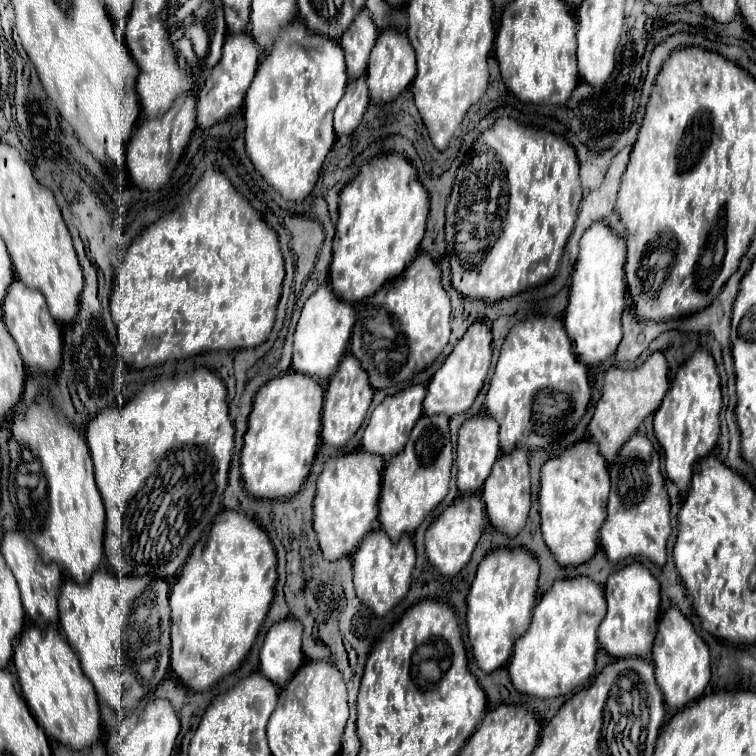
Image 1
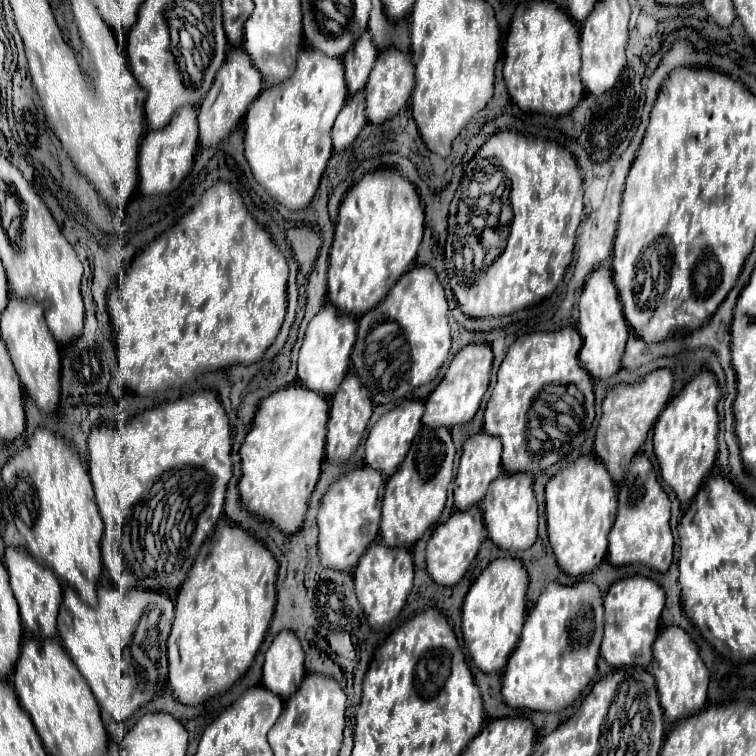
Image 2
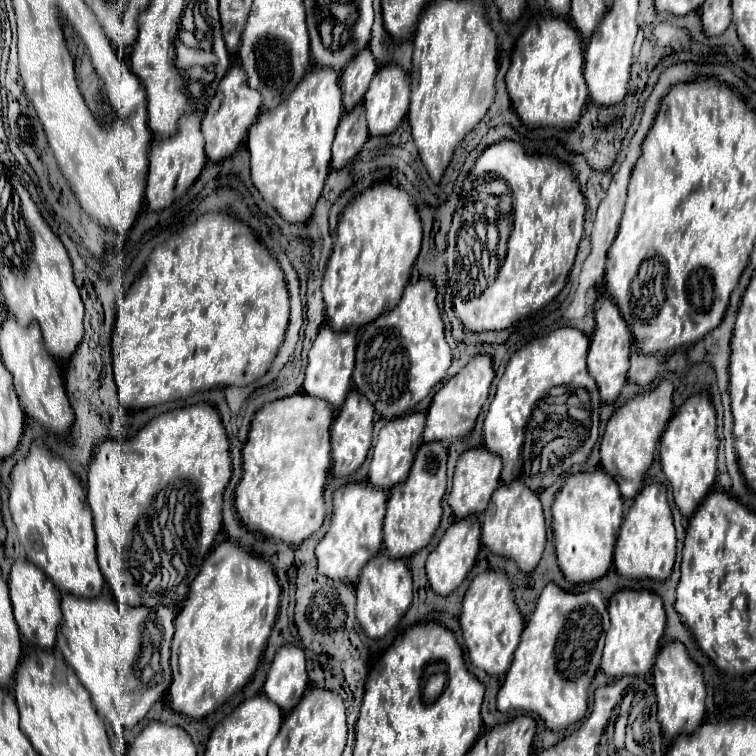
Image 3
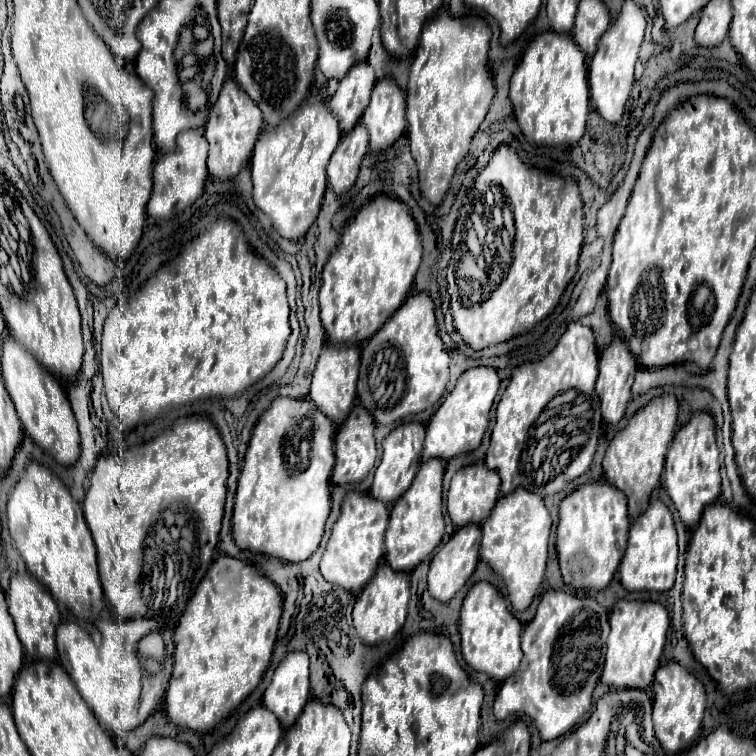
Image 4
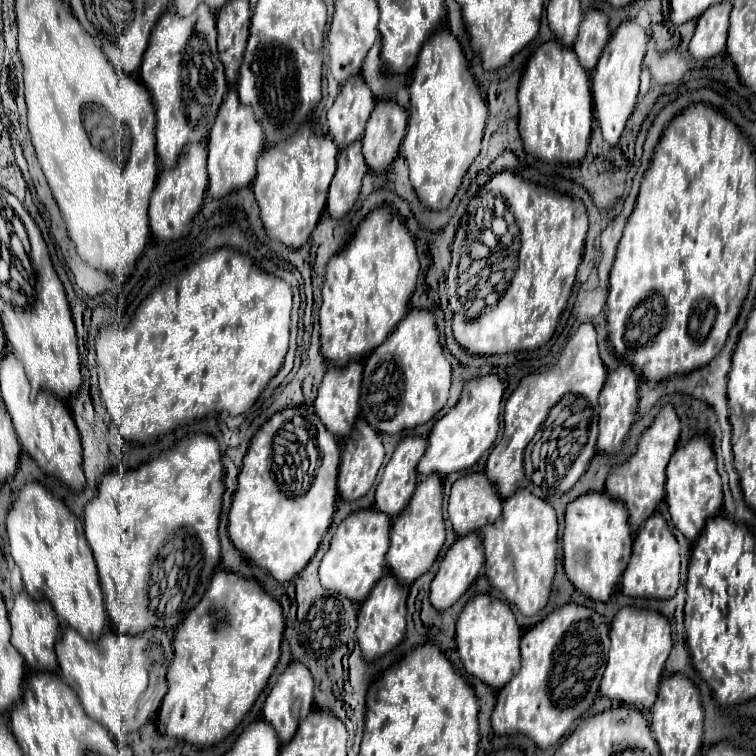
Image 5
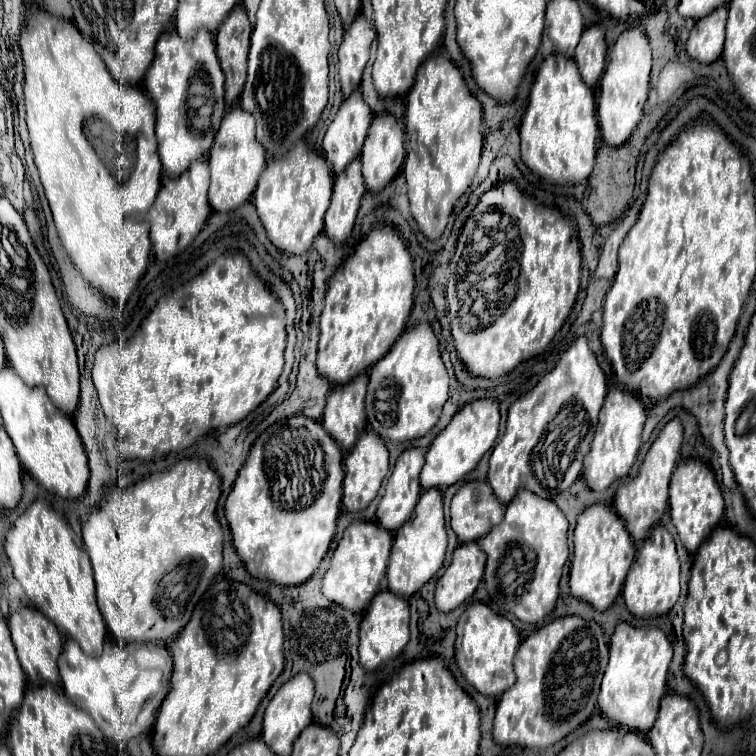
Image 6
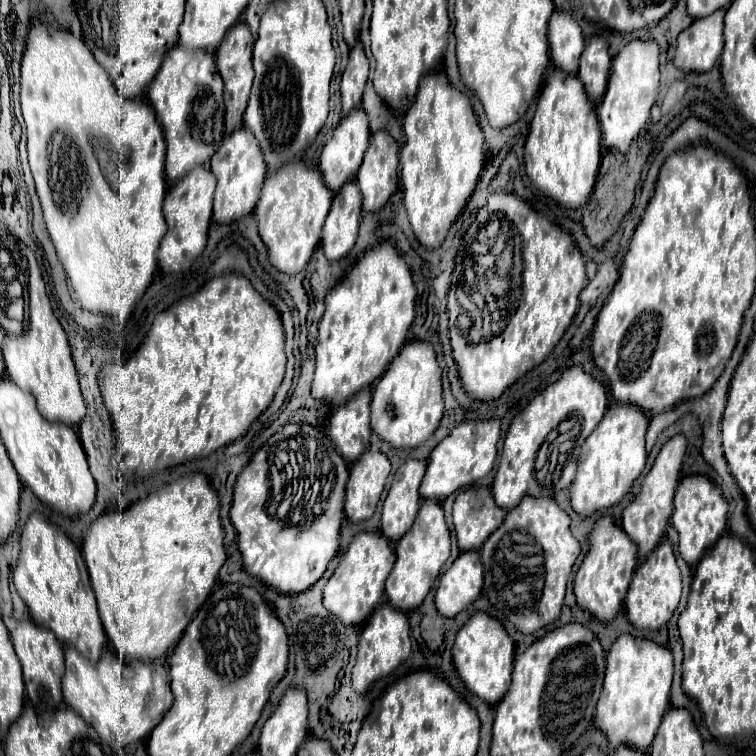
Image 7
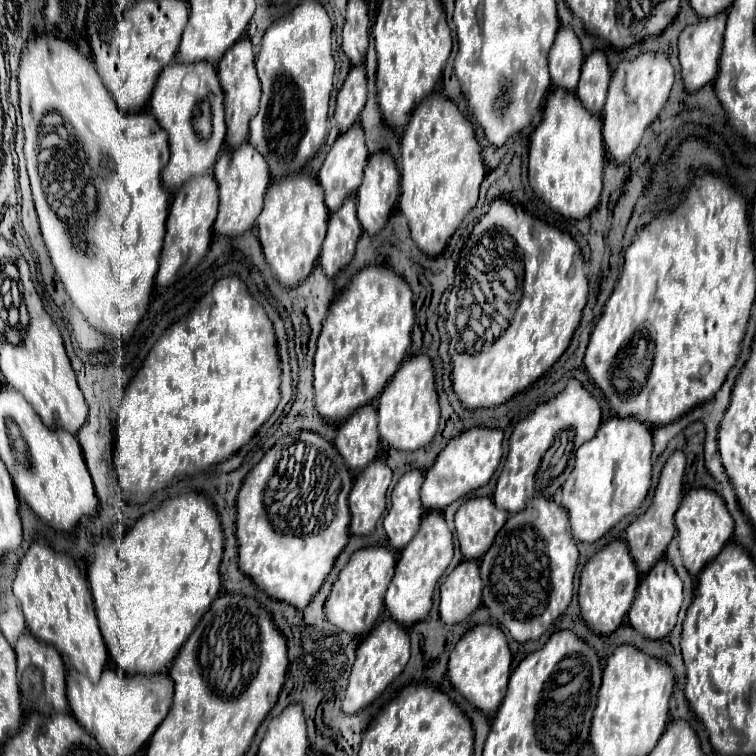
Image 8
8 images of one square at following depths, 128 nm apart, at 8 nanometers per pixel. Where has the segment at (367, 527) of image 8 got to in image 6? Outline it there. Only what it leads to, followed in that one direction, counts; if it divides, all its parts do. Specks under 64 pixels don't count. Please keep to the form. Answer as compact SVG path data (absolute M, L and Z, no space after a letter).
M362 432L358 436L356 444L350 448L350 452L344 460L344 468L346 468L346 478L342 482L344 484L342 504L350 512L364 510L374 500L384 476L388 474L388 450L386 450L382 438L378 434L372 434L372 432Z

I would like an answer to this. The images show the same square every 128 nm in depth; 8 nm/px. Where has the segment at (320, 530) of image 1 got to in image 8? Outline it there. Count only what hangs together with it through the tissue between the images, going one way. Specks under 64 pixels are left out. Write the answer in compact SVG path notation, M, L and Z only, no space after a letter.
M376 544L356 550L350 556L348 564L338 574L338 580L332 584L330 596L324 604L328 620L352 636L366 636L366 632L372 630L372 624L376 624L376 620L380 618L384 594L388 582L394 576L394 568L396 568L396 554L388 546Z

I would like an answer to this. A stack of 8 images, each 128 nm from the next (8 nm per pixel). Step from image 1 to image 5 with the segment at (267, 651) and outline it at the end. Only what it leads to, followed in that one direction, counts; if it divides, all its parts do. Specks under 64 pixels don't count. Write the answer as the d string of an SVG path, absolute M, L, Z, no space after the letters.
M290 662L286 666L286 670L280 674L274 688L270 690L270 694L264 702L262 714L264 714L264 720L268 720L276 728L276 734L282 744L292 740L292 736L298 730L298 724L312 710L312 686L314 686L314 682L312 682L312 674L308 672L308 668L302 662Z

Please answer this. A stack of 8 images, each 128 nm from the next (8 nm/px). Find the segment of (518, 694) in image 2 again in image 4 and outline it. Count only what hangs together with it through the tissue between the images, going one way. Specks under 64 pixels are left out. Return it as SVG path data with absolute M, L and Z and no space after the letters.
M562 590L544 592L538 604L536 616L524 626L524 632L522 632L524 658L520 662L520 668L508 680L502 682L494 702L494 716L498 720L504 720L508 714L514 714L514 712L528 714L536 722L536 728L542 740L554 740L570 732L578 724L578 720L590 712L592 690L598 684L602 674L608 632L610 632L608 610L602 608L596 598L590 598L590 596L576 598Z

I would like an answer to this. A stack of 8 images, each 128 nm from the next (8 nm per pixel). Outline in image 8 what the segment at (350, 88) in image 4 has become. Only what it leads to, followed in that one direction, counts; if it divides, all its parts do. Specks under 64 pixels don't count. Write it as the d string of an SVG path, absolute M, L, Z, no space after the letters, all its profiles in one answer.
M360 122L352 124L352 128L348 128L348 132L340 134L338 140L332 144L330 152L326 154L326 160L318 172L318 182L320 186L324 188L324 196L326 196L326 206L330 212L334 212L336 208L340 208L340 204L356 194L358 186L362 184L362 170L366 166L366 160L368 160L368 148L364 144L364 128Z

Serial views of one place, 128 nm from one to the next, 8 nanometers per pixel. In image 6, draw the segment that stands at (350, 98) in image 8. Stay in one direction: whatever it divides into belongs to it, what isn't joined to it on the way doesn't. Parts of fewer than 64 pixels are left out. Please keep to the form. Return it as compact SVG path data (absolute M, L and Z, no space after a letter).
M362 12L356 14L352 24L344 26L344 38L338 50L338 76L344 96L350 96L352 90L360 86L362 70L368 62L368 54L374 38L376 32Z

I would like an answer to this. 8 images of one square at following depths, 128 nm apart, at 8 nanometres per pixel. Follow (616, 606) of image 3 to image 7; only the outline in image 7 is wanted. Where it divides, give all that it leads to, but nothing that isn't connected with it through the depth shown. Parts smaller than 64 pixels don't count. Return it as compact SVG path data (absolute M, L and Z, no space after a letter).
M630 634L618 636L618 640L612 644L606 656L604 688L602 688L602 694L596 706L596 718L594 718L596 728L600 728L608 736L608 742L612 748L636 746L638 750L646 750L650 746L664 712L670 708L670 702L668 702L670 684L672 684L672 652L666 646L660 646L648 638L634 638Z

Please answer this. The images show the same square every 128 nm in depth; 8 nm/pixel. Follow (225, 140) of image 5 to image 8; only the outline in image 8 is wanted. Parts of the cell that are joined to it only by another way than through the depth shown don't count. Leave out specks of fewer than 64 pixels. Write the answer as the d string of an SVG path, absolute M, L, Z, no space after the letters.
M242 142L236 148L224 150L216 164L214 164L214 178L220 186L220 196L218 196L218 218L214 222L214 232L224 234L224 236L238 236L248 232L248 228L254 228L256 216L260 214L262 202L266 188L270 184L270 172L264 156L256 152L256 148L248 142Z

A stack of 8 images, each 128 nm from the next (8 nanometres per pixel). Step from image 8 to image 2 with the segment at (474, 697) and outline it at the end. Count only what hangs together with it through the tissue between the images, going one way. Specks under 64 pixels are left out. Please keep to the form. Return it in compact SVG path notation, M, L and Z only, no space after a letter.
M496 558L470 586L462 606L462 632L472 662L484 672L502 672L518 644L526 618L528 572L518 558Z

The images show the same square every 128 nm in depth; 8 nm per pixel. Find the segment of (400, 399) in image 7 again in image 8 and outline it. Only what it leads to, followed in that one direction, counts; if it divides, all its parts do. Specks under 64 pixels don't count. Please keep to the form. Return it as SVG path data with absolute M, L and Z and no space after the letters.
M426 354L408 356L392 380L386 384L382 394L378 396L378 432L380 438L396 448L396 450L418 450L432 442L438 420L440 420L440 404L434 384L434 368Z

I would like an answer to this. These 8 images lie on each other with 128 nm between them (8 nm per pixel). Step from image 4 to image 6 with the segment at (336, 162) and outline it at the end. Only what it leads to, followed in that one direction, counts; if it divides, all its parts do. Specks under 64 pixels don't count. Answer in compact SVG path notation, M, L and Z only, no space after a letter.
M354 158L344 172L334 176L334 192L332 202L326 212L326 224L324 230L328 238L334 242L344 242L354 226L360 198L366 192L364 176L362 176L362 162L360 158Z

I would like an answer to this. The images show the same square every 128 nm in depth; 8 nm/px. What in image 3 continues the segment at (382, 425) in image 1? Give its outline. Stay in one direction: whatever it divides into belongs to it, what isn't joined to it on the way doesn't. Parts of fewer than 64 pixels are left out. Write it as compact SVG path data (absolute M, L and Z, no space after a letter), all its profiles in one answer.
M412 412L412 414L406 414L400 420L388 420L382 426L378 440L374 444L374 450L372 450L372 462L370 462L370 474L368 474L368 480L376 488L390 490L400 480L406 480L408 468L412 466L412 456L414 456L416 448L422 444L424 420L426 420L426 416L422 412Z

